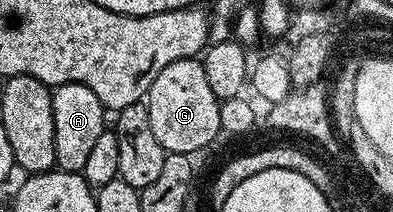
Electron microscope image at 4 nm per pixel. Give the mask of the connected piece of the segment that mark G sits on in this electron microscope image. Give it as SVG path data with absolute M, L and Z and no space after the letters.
M199 59L179 60L166 66L166 70L154 78L146 103L154 138L158 138L165 153L196 154L199 148L207 146L208 140L221 135L220 101L214 90L210 90L210 82L206 82L206 70Z

